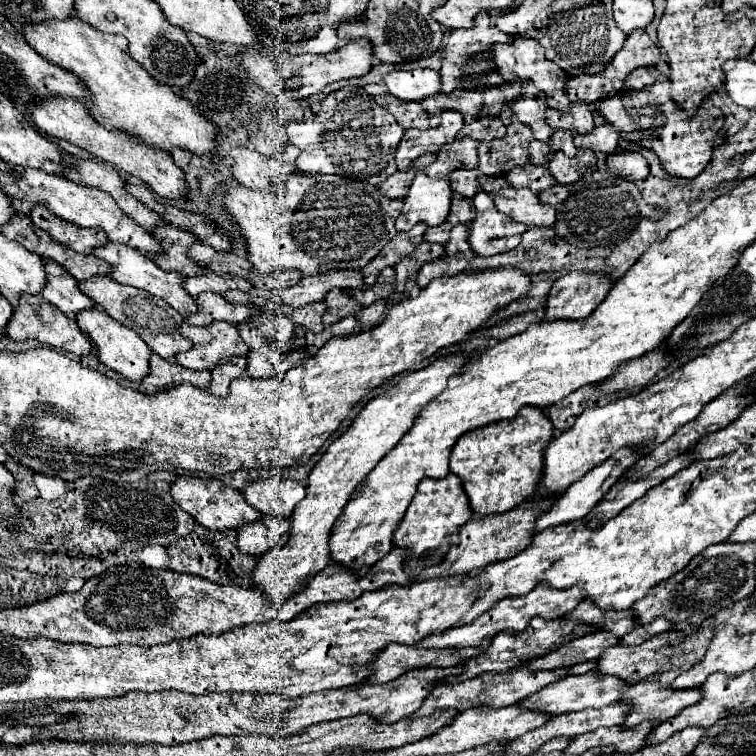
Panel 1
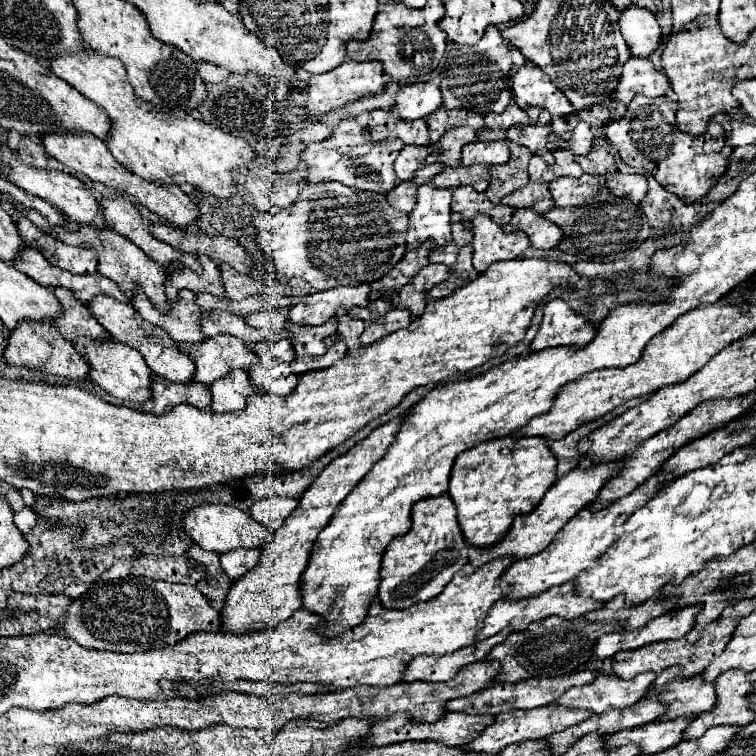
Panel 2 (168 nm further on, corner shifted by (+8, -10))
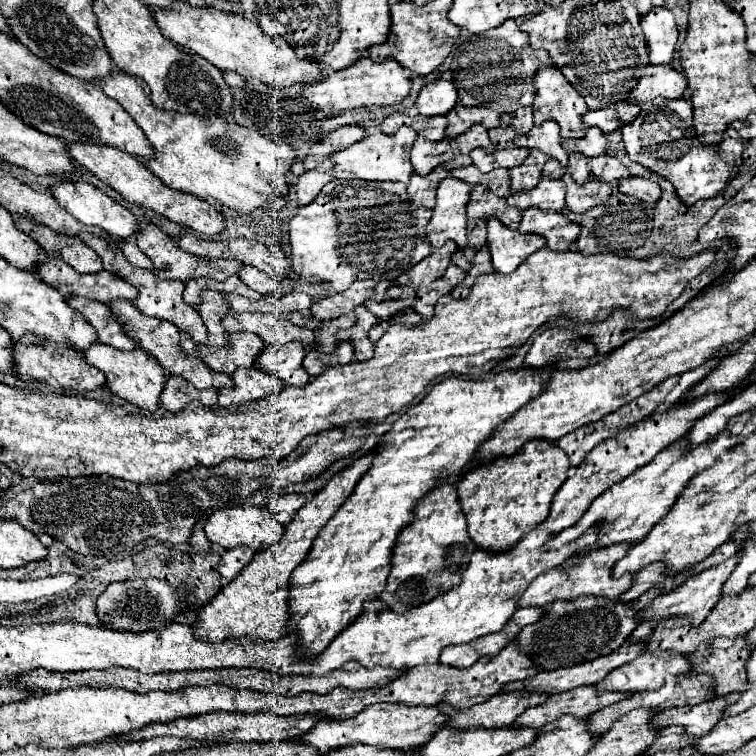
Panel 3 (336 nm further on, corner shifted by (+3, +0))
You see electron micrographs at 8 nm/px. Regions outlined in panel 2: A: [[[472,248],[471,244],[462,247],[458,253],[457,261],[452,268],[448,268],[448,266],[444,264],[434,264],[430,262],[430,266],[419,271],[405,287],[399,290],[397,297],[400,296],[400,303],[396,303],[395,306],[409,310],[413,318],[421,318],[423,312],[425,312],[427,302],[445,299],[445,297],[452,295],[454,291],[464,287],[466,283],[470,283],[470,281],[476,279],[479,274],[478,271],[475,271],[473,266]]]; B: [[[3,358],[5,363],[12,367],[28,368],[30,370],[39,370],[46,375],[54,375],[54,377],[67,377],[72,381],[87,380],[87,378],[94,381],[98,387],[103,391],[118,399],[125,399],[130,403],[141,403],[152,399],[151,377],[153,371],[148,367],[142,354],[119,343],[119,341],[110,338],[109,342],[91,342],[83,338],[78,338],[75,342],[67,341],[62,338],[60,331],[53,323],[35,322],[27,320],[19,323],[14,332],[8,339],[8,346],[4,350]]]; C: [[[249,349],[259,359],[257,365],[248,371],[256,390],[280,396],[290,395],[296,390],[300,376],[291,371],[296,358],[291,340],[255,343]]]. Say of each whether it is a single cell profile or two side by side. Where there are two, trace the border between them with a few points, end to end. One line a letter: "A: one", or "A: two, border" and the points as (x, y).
A: two, border (450, 268), (448, 277), (426, 294), (427, 301)
B: two, border (73, 342), (75, 350), (88, 364), (89, 377)
C: one

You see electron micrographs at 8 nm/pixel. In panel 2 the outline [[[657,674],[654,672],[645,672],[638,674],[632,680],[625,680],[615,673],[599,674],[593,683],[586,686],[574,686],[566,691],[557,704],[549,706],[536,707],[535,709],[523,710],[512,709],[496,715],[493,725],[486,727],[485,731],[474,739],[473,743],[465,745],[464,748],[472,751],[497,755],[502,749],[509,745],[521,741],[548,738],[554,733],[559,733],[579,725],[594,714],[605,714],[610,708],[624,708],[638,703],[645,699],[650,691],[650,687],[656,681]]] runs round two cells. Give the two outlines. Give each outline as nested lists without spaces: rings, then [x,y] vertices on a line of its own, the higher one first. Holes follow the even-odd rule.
[[[645,672],[632,680],[625,680],[615,673],[599,674],[593,683],[574,686],[566,691],[557,705],[570,709],[588,709],[595,714],[605,714],[610,708],[624,708],[645,699],[657,674]]]
[[[557,704],[549,706],[536,707],[535,709],[523,710],[512,709],[496,715],[493,725],[486,727],[485,731],[474,739],[473,743],[465,745],[464,748],[472,751],[497,755],[502,749],[509,745],[516,744],[521,741],[529,741],[534,739],[548,738],[554,733],[559,733],[572,727],[579,725],[582,721],[586,721],[595,714],[588,709],[570,709],[560,707]]]

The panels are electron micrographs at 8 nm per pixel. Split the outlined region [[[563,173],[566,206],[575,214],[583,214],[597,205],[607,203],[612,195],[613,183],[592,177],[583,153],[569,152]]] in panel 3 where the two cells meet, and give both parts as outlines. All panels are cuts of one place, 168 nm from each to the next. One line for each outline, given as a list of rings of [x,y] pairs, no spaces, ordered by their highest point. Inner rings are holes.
[[[569,152],[567,165],[563,167],[563,173],[573,177],[576,183],[586,184],[592,174],[586,163],[586,156],[583,153]]]
[[[562,176],[566,187],[566,206],[575,214],[583,214],[589,209],[607,203],[612,195],[613,183],[605,183],[591,177],[586,184],[576,183],[573,177]]]

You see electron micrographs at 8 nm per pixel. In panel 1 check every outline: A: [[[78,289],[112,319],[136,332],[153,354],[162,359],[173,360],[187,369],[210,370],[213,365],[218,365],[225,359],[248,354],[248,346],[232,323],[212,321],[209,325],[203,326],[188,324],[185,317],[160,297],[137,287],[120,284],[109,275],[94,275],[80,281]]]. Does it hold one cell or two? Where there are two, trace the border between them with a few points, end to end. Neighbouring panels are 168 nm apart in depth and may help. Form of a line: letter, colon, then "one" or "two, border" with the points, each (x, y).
A: two, border (184, 321), (180, 325), (180, 333), (191, 344), (189, 348), (180, 351), (173, 359)

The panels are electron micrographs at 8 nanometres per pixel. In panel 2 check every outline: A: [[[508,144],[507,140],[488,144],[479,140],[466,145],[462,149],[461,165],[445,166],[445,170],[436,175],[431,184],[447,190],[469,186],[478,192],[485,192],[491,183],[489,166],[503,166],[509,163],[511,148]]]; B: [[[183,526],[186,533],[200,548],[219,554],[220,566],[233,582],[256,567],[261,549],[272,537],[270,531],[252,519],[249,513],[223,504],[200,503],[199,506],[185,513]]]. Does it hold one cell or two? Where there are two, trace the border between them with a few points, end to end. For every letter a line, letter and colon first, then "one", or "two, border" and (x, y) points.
A: two, border (461, 164), (467, 166), (480, 163), (488, 166)
B: two, border (260, 550), (258, 548), (238, 547), (219, 554)

